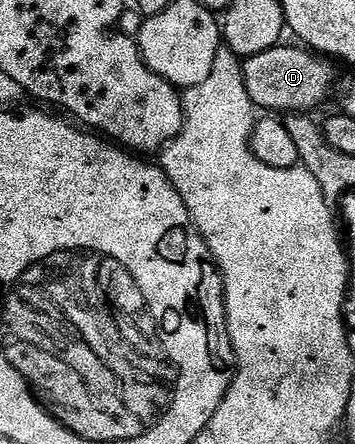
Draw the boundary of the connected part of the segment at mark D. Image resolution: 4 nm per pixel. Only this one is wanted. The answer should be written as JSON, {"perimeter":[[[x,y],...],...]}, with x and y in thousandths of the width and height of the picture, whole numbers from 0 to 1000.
{"perimeter":[[[786,101],[696,131],[682,144],[687,191],[718,243],[749,255],[885,255],[941,187],[941,160],[915,131],[848,104]]]}

